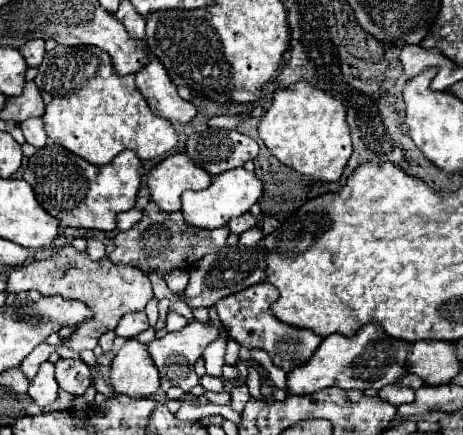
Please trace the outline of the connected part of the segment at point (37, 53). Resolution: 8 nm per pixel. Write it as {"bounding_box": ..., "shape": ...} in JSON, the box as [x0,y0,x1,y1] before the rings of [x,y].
{"bounding_box":[20,40,44,66],"shape":[[[30,40],[28,44],[20,46],[20,54],[24,56],[28,66],[38,66],[44,58],[44,40]]]}

